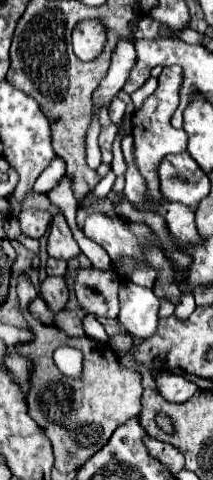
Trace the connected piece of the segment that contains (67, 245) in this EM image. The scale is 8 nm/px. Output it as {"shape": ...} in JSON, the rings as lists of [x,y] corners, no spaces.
{"shape":[[[62,213],[52,217],[50,235],[48,235],[48,255],[54,259],[72,259],[80,253],[78,243],[72,237],[72,231]]]}

